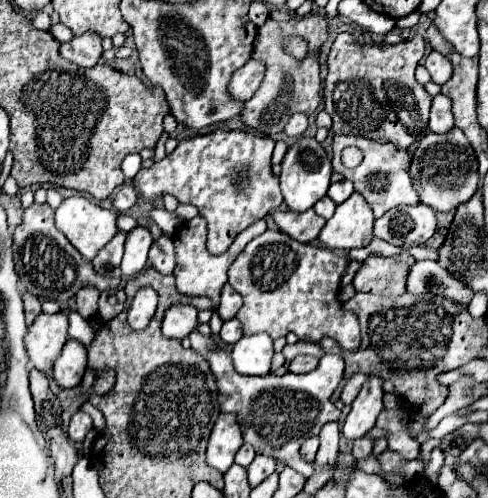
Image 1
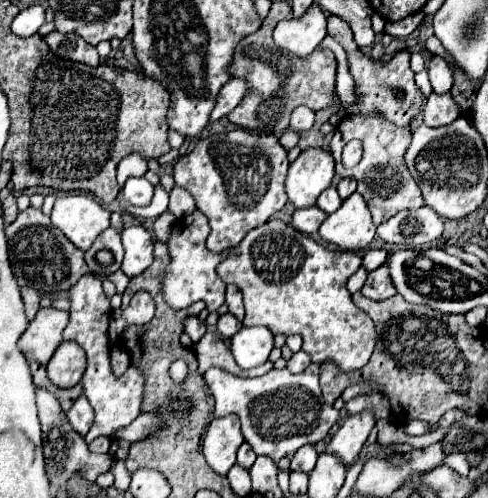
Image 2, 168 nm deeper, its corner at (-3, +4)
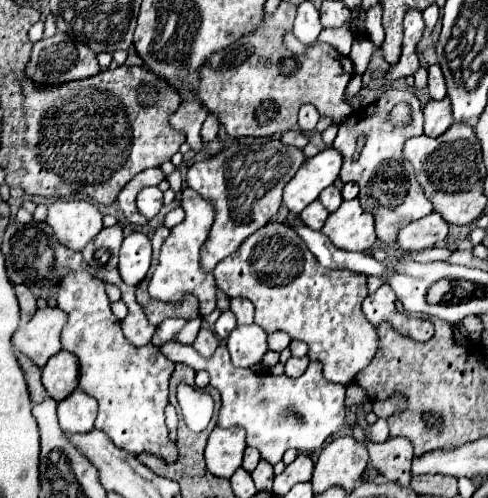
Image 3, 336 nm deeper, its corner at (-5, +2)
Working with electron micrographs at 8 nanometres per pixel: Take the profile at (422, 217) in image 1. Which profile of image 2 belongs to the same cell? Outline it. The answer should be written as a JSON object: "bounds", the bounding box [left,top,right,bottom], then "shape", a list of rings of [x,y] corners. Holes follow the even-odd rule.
{"bounds":[376,206,444,248],"shape":[[[422,206],[418,210],[404,210],[396,214],[388,222],[382,222],[376,232],[384,242],[402,248],[418,248],[440,238],[442,230],[444,220],[432,208]]]}

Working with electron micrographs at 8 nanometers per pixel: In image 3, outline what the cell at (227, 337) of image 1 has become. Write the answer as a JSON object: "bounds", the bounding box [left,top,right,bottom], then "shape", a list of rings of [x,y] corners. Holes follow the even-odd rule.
{"bounds":[214,310,236,338],"shape":[[[230,310],[222,312],[222,316],[220,316],[218,322],[214,324],[214,332],[216,332],[220,338],[226,338],[234,328],[236,328],[236,318],[234,318],[234,314],[232,314]]]}

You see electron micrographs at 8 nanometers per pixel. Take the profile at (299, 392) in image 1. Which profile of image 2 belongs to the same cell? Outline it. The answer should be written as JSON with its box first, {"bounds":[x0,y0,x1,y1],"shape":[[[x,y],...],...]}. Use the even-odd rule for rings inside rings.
{"bounds":[204,364,340,462],"shape":[[[310,364],[300,374],[292,374],[288,368],[270,370],[262,378],[240,378],[222,368],[208,368],[204,380],[216,400],[214,416],[222,418],[236,414],[242,422],[244,440],[252,450],[278,462],[282,456],[294,456],[294,452],[304,444],[322,442],[340,416],[334,406],[324,402],[318,374],[320,364]]]}

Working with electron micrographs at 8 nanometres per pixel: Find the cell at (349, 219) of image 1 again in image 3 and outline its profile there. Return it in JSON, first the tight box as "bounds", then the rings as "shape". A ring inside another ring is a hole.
{"bounds":[322,198,374,252],"shape":[[[358,198],[344,200],[336,212],[332,212],[322,228],[322,232],[340,250],[366,252],[374,246],[374,218],[366,212]]]}

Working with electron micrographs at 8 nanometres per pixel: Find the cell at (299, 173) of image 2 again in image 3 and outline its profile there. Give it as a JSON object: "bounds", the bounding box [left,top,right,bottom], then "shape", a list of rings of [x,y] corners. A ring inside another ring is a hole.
{"bounds":[284,148,342,214],"shape":[[[328,148],[312,158],[306,158],[300,170],[284,188],[284,204],[292,214],[300,214],[312,204],[324,188],[328,188],[340,174],[342,156],[338,150]]]}

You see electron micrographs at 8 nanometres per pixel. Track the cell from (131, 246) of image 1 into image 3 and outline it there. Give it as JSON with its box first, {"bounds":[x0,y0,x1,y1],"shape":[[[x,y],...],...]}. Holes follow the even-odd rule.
{"bounds":[120,232,152,286],"shape":[[[132,232],[124,238],[122,250],[120,250],[120,276],[126,284],[136,286],[144,280],[152,260],[152,246],[150,238],[142,232]]]}

